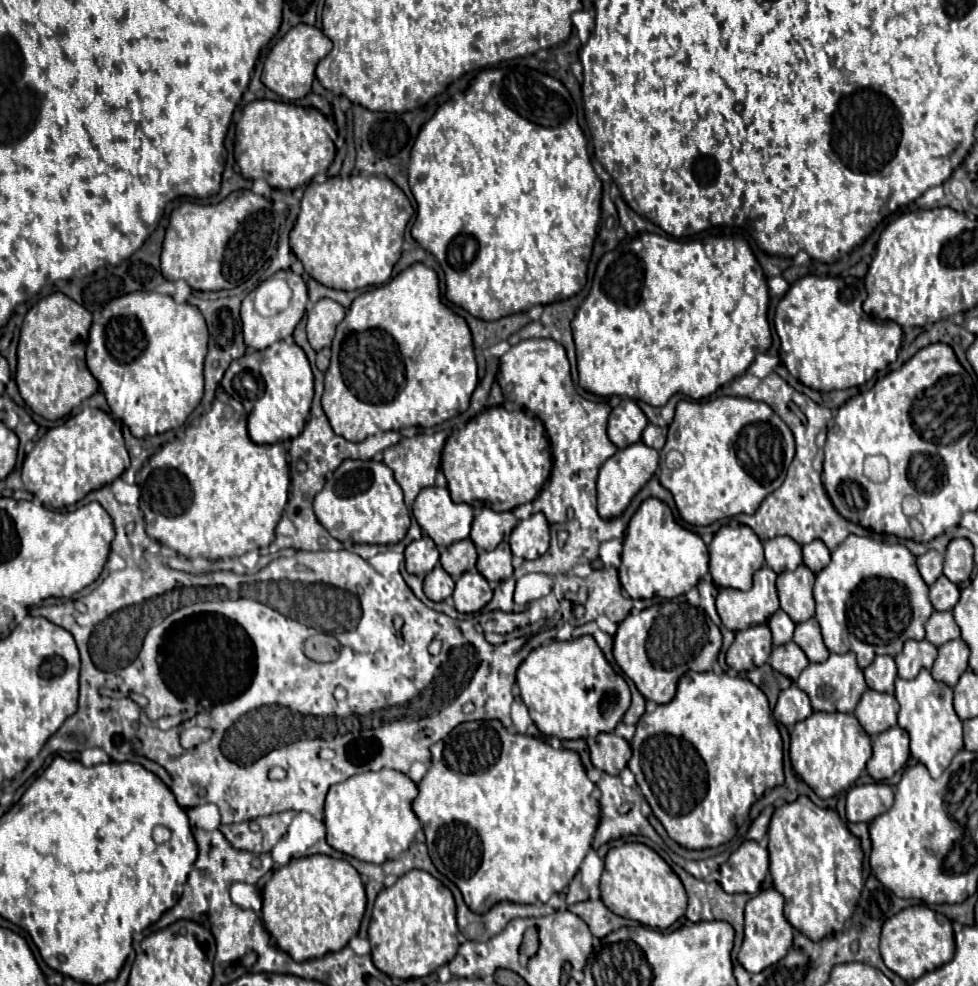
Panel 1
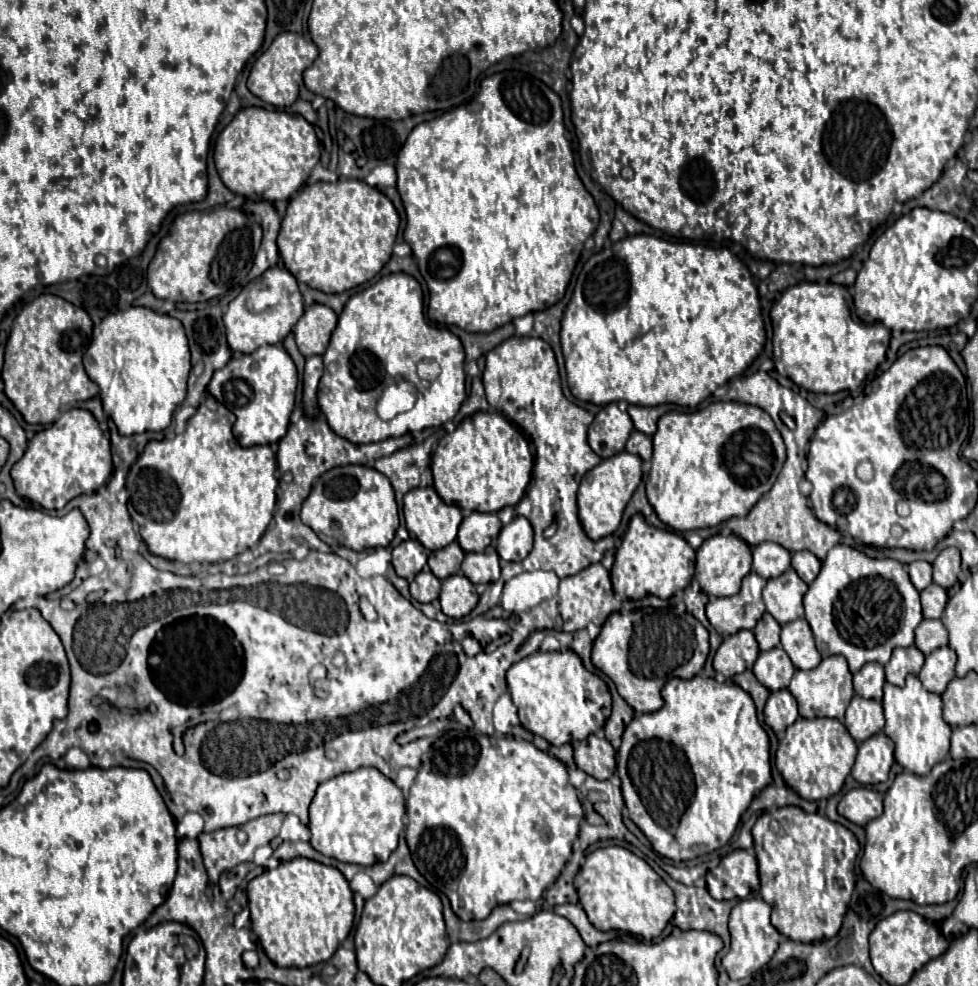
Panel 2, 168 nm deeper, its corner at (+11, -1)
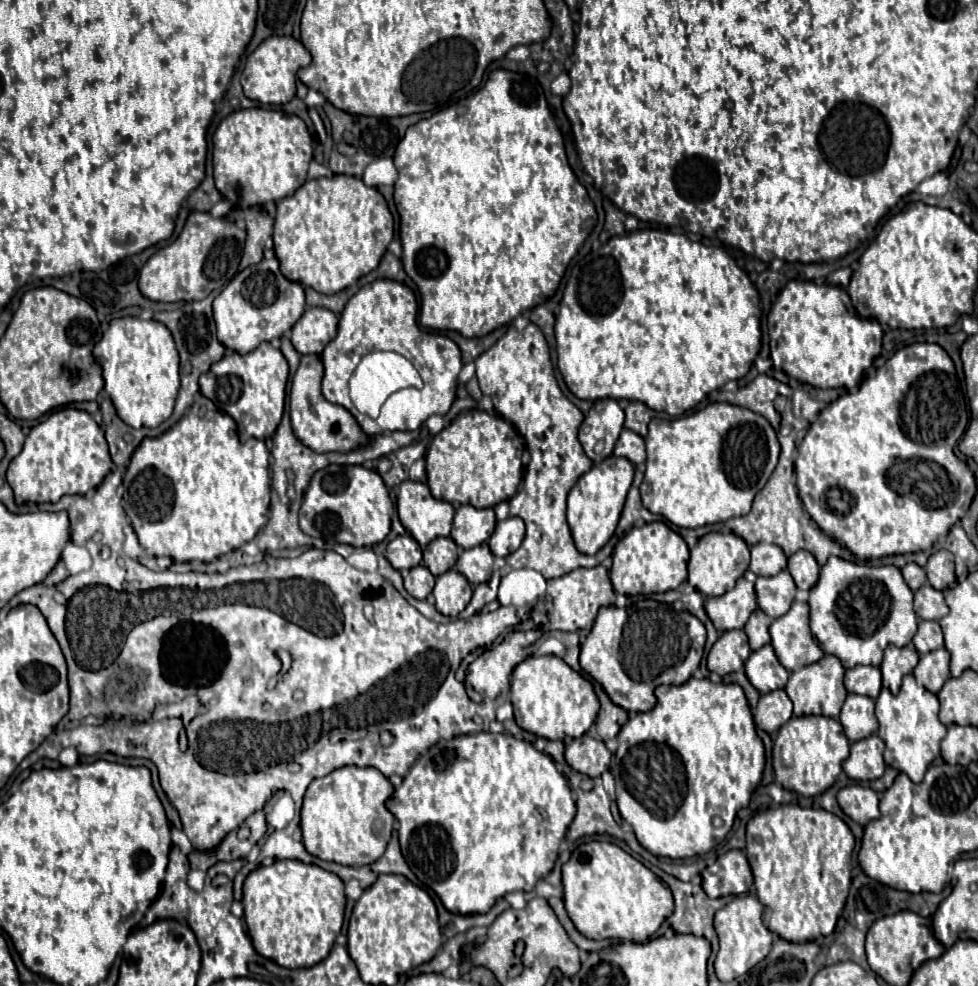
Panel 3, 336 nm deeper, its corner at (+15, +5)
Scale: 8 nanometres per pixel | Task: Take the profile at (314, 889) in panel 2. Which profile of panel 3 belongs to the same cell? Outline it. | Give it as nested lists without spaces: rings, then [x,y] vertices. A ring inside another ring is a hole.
[[[277,860],[271,866],[255,868],[245,878],[241,902],[245,908],[247,932],[251,936],[255,952],[261,954],[263,958],[273,960],[275,964],[279,964],[283,968],[291,968],[291,970],[309,968],[309,966],[325,960],[343,926],[345,892],[343,892],[341,878],[315,864],[303,864],[299,860]]]

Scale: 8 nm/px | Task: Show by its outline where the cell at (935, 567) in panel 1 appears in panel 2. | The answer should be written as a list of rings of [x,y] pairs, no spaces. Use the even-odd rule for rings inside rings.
[[[915,560],[915,562],[907,564],[907,572],[909,572],[909,578],[917,590],[923,590],[933,582],[931,564],[925,560]]]

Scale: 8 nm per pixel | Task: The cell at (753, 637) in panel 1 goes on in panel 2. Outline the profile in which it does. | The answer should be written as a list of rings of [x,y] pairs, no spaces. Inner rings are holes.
[[[739,630],[737,634],[731,634],[723,640],[713,658],[713,668],[725,678],[731,678],[753,668],[757,656],[759,644],[755,640],[755,634],[751,630]]]

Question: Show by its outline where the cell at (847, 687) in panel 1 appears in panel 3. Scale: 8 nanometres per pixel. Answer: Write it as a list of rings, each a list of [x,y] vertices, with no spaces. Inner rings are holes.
[[[829,654],[823,656],[815,664],[809,664],[809,666],[799,668],[797,672],[791,672],[789,684],[785,686],[785,692],[793,702],[793,714],[795,716],[811,716],[811,714],[817,716],[817,714],[821,714],[821,716],[837,718],[841,704],[845,702],[845,696],[847,696],[847,690],[843,686],[843,674],[845,674],[843,664],[835,656],[829,656]]]

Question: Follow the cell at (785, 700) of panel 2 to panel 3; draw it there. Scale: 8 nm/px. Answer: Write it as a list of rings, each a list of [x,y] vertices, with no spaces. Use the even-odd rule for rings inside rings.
[[[773,690],[759,698],[755,710],[755,724],[757,728],[773,734],[777,732],[793,714],[793,706],[785,690]]]

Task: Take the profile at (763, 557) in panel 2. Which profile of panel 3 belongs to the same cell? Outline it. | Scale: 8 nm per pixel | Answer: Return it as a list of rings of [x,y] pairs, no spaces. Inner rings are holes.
[[[759,542],[751,546],[751,566],[749,570],[757,576],[775,576],[787,568],[787,556],[777,544]]]

